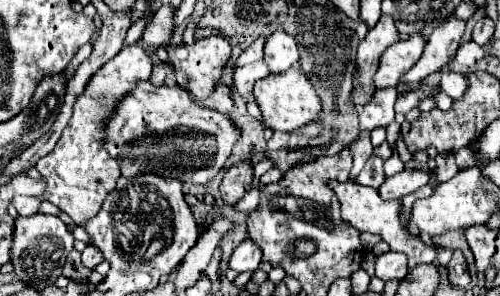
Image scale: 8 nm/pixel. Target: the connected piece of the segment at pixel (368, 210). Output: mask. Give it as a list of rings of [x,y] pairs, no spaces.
[[[327,182],[327,186],[335,192],[341,204],[341,218],[349,222],[353,228],[359,232],[371,232],[371,234],[381,234],[385,242],[391,246],[395,252],[403,252],[409,258],[409,270],[413,270],[419,264],[431,264],[437,256],[437,248],[425,244],[419,236],[411,236],[407,230],[403,230],[403,224],[399,220],[399,210],[401,202],[399,200],[381,200],[377,190],[365,188],[357,182]]]

